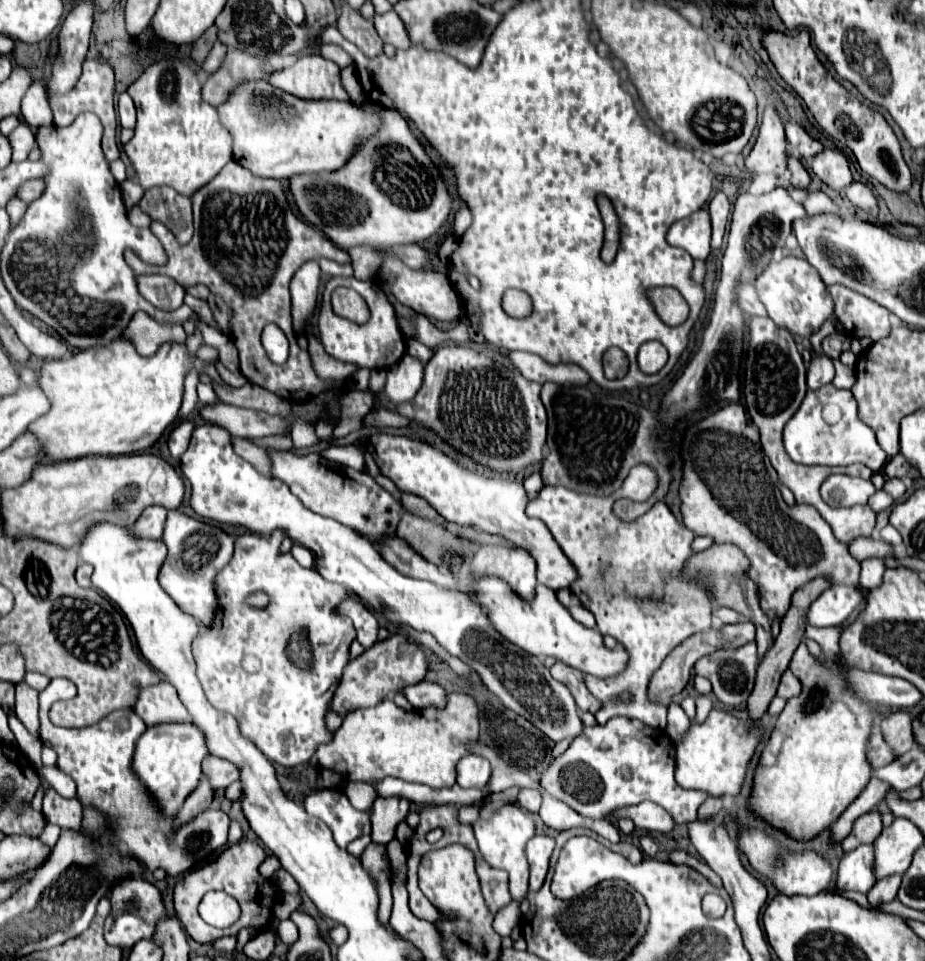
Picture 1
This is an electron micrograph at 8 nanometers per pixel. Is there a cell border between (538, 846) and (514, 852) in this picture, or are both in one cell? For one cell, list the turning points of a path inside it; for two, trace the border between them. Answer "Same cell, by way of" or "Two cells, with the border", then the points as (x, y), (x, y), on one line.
Two cells, with the border (529, 891), (529, 864), (525, 853), (525, 847), (527, 846), (528, 840), (530, 840), (530, 838), (533, 838), (537, 833)

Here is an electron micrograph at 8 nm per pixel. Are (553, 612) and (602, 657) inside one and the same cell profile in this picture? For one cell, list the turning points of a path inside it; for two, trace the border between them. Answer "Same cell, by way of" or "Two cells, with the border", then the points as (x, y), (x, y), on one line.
Same cell, by way of (579, 638)

